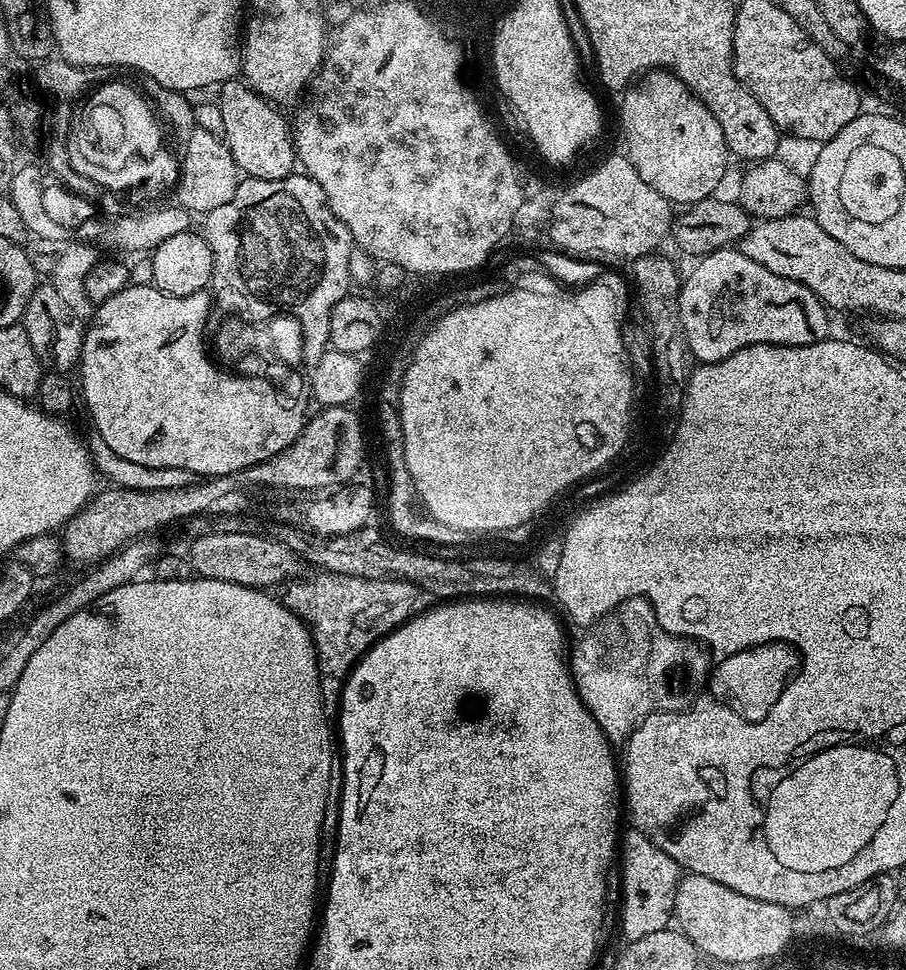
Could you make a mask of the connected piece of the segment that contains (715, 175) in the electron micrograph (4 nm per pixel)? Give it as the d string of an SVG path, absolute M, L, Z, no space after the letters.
M667 70L645 71L623 96L620 124L628 143L626 155L634 166L640 167L644 182L676 206L709 199L723 182L730 161L728 143L714 114Z

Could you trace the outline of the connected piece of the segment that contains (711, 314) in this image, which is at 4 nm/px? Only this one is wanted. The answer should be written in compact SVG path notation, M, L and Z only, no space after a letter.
M735 247L719 248L695 261L689 276L683 277L680 285L680 317L686 330L688 351L697 356L700 364L713 364L722 358L730 358L738 350L755 344L785 344L786 346L806 346L819 340L829 339L829 309L804 284L766 270L758 266L754 258L746 258Z

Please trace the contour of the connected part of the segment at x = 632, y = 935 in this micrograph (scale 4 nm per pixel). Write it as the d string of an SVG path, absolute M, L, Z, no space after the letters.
M629 827L623 833L618 852L621 857L624 855L624 861L620 864L620 928L624 931L624 940L629 942L642 939L648 934L653 934L654 931L667 929L674 916L672 907L676 897L676 888L682 879L680 864L674 858L670 858L666 850L654 846L651 836L634 827Z

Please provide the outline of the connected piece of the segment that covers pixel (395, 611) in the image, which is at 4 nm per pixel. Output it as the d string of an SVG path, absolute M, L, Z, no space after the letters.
M325 570L318 575L321 576L312 576L309 580L293 579L283 589L282 600L290 611L307 621L312 636L320 636L316 667L321 677L328 679L329 676L340 682L377 640L393 632L413 615L418 588L404 580L339 576Z

